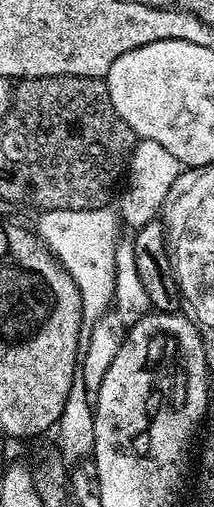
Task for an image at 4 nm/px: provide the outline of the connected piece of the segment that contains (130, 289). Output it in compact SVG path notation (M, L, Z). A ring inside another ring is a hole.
M120 240L116 244L116 287L112 301L105 314L94 324L90 348L87 349L86 358L78 366L78 372L83 376L85 388L89 392L95 392L100 387L102 376L106 376L106 368L110 368L110 360L118 356L118 348L128 335L128 329L135 324L142 308L148 306L146 288L142 288L142 280L138 280L138 268L134 264L134 248L128 240Z

